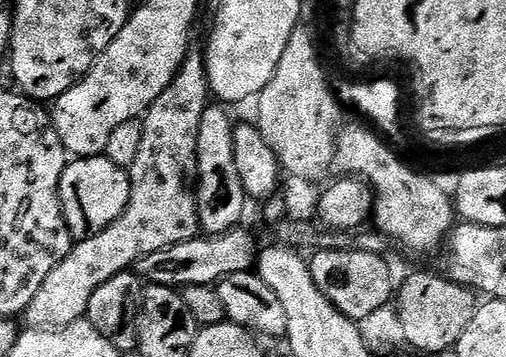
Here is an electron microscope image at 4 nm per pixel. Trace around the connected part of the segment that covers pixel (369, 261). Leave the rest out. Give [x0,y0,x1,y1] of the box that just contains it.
[310,247,393,323]

